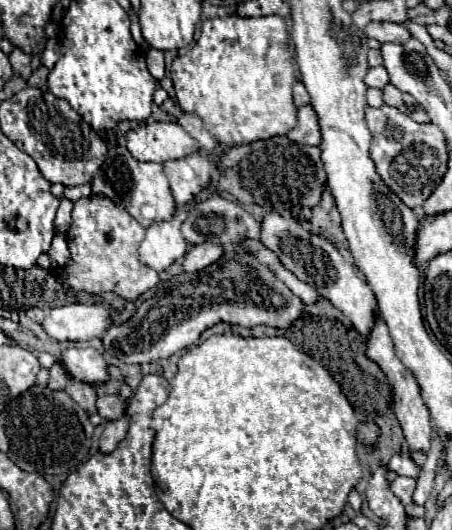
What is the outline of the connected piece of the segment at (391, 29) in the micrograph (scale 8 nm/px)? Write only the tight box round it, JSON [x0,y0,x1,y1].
[365,23,409,43]

